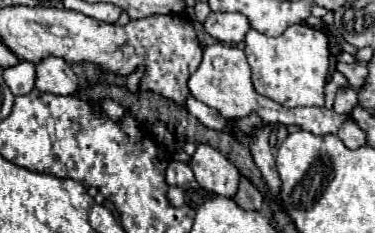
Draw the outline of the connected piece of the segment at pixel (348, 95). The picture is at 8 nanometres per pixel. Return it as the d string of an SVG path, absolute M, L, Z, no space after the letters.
M340 89L336 95L334 111L338 113L350 113L358 105L358 95L354 89Z

